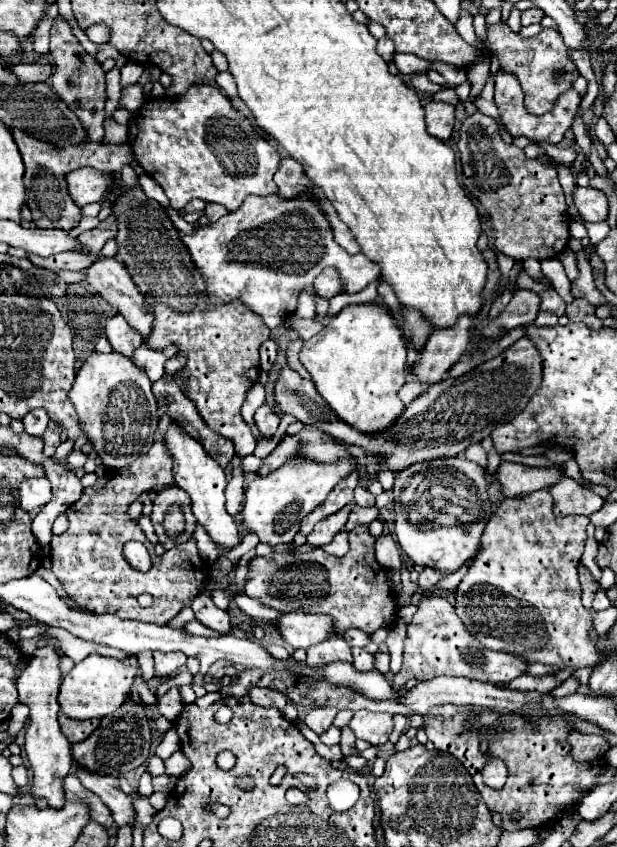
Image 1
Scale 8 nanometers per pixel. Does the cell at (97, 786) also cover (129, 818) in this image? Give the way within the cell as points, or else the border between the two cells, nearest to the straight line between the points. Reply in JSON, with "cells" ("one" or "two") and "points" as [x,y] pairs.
{"cells":"one","points":[[115,803]]}

